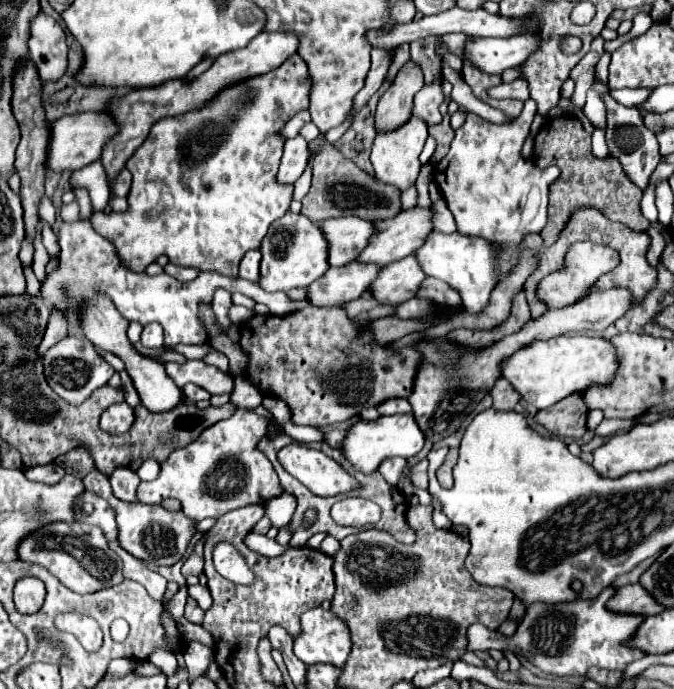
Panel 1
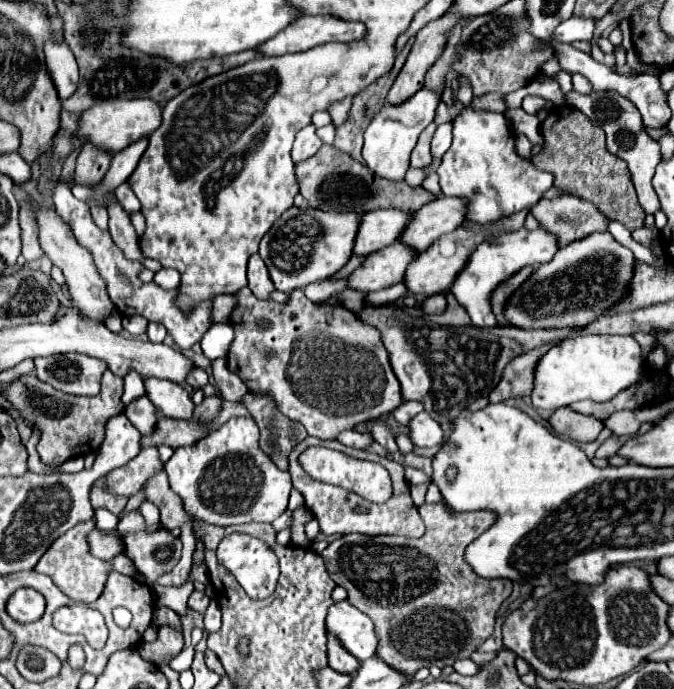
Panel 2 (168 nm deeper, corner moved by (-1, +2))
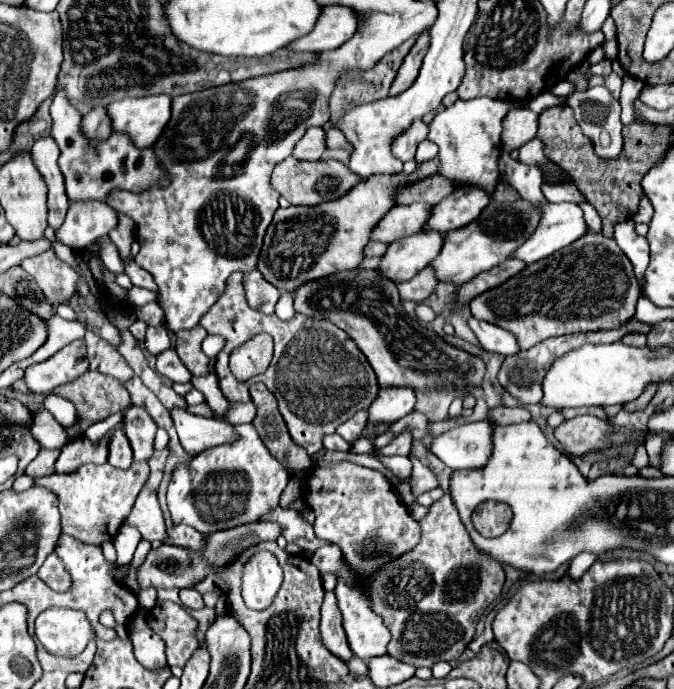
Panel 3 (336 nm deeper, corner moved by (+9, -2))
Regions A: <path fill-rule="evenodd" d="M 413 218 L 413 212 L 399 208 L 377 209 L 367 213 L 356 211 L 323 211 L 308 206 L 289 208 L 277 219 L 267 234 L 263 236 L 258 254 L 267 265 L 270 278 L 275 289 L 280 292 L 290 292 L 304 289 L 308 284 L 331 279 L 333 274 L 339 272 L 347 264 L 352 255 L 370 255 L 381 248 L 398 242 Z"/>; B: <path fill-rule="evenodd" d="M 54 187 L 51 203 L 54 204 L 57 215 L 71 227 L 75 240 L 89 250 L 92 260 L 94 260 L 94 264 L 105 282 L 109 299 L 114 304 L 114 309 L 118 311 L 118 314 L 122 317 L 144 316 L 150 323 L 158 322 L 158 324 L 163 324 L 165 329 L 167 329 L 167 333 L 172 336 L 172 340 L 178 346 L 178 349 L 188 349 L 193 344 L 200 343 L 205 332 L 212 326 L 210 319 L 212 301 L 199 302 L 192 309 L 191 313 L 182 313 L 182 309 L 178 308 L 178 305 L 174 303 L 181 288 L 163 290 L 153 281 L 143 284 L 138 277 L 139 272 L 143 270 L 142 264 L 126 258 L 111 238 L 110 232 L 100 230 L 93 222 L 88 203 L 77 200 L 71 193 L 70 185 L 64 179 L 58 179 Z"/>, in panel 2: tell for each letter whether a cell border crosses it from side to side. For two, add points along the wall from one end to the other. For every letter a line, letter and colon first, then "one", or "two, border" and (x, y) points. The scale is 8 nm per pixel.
A: two, border (363, 213), (360, 217), (358, 230), (351, 248), (352, 254)
B: one

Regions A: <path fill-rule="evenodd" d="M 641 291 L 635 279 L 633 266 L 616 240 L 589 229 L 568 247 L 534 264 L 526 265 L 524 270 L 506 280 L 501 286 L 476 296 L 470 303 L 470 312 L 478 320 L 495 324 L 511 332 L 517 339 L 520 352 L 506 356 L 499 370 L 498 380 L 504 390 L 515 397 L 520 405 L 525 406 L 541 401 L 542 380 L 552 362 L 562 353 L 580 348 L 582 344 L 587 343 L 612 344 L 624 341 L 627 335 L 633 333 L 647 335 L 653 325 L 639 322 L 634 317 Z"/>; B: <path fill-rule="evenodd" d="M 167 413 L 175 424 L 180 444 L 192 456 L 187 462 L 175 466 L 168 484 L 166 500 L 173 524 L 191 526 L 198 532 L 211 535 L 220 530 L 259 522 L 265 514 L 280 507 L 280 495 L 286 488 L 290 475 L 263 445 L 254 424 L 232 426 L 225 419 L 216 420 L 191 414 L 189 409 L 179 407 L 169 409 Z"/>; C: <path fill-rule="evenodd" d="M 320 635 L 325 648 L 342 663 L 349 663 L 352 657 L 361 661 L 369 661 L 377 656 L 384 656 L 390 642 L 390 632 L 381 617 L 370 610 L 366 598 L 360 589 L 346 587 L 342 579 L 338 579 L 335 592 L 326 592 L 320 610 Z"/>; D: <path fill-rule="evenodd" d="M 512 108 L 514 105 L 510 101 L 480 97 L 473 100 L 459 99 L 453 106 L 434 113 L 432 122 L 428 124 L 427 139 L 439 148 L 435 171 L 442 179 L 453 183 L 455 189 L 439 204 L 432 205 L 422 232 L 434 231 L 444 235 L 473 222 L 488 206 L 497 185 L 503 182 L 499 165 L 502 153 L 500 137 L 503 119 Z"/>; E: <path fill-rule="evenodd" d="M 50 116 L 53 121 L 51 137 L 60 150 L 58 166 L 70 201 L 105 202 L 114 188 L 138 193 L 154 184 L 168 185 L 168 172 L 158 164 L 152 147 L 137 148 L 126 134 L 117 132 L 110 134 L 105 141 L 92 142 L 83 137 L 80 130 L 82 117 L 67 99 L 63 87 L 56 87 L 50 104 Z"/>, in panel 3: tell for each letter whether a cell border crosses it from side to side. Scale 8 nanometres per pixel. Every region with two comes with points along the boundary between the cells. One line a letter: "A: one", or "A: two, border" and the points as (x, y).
A: two, border (633, 317), (616, 327), (547, 337), (527, 349), (520, 350)
B: two, border (233, 426), (232, 430), (236, 437), (232, 441), (207, 447), (203, 451), (191, 455)
C: two, border (335, 592), (337, 610), (341, 615), (341, 627), (348, 647), (354, 656)
D: two, border (455, 188), (464, 186), (478, 187), (491, 199)
E: one

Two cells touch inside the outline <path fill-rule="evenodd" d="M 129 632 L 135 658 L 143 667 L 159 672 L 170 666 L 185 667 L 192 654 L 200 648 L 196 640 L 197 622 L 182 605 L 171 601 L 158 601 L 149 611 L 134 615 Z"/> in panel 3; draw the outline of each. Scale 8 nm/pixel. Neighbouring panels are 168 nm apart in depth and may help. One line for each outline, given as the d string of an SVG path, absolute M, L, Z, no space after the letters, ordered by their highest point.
M158 601L144 614L153 632L165 641L168 667L184 668L192 654L200 648L195 637L196 620L182 605L171 601Z
M139 613L131 619L129 632L135 658L143 667L159 672L168 668L165 641L150 628L145 614Z

